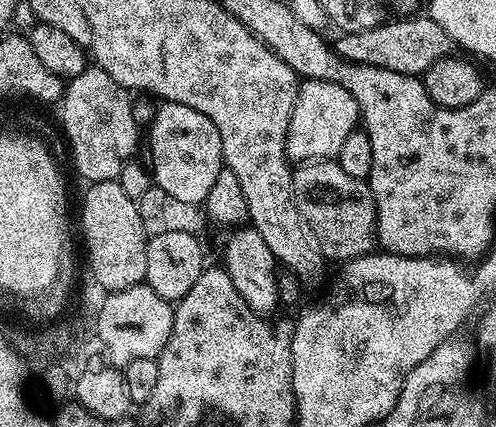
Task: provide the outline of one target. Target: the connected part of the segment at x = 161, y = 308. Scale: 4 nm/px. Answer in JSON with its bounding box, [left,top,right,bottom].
[99,283,174,367]

